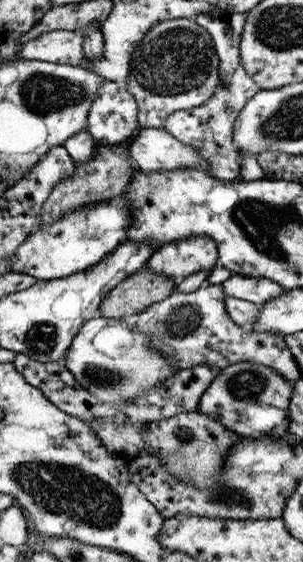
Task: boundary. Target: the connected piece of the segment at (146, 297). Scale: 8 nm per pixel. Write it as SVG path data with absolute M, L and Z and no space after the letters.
M145 267L123 279L102 298L99 305L101 321L137 316L148 306L173 294L177 284L178 279L167 274L157 274L155 270Z

